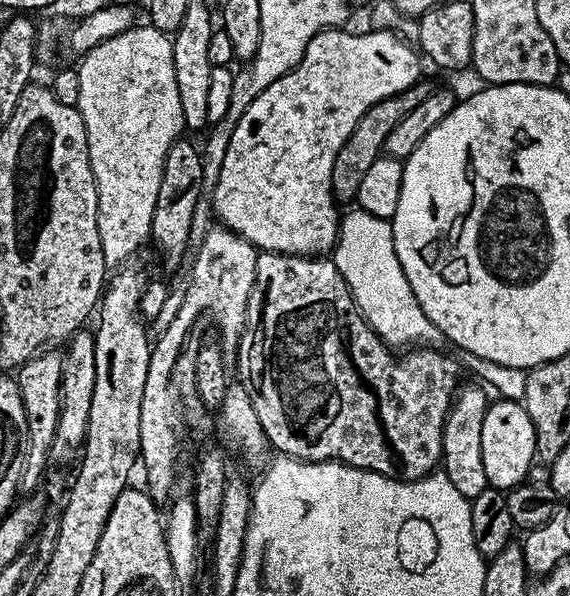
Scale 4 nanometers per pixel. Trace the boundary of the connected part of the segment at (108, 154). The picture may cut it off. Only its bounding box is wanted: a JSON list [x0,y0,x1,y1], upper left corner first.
[77,23,186,267]

